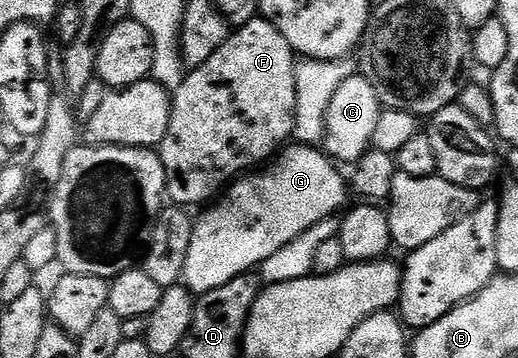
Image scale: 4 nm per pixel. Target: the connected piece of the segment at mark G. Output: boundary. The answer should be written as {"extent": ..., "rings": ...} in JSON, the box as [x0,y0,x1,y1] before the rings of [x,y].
{"extent":[183,145,350,293],"rings":[[[288,145],[263,169],[241,174],[207,208],[209,211],[201,219],[195,220],[190,237],[190,253],[186,253],[183,286],[193,293],[218,289],[218,285],[226,285],[226,281],[239,275],[247,275],[253,269],[259,268],[260,264],[266,261],[266,257],[274,257],[278,249],[290,245],[290,241],[306,233],[306,229],[318,225],[324,219],[339,216],[349,206],[350,183],[345,176],[343,179],[336,172],[335,166],[337,167],[337,164],[315,146]]]}

